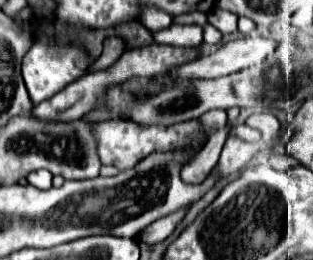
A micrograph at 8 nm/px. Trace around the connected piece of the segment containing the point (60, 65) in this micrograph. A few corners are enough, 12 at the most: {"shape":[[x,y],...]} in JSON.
{"shape":[[34,41],[21,73],[37,105],[86,75],[92,59]]}

